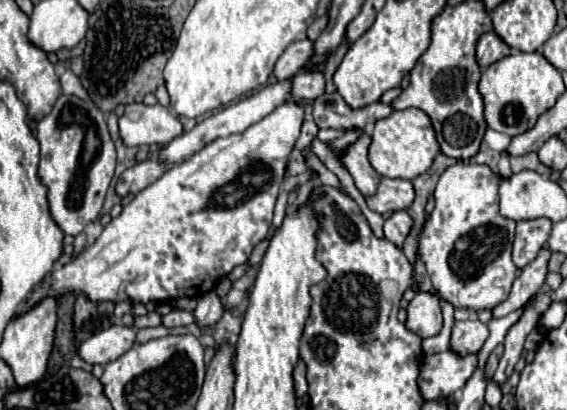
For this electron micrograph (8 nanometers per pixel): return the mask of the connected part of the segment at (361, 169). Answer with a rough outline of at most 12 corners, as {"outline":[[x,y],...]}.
{"outline":[[370,136],[342,152],[342,166],[362,194],[374,194],[380,174],[368,162]]}

